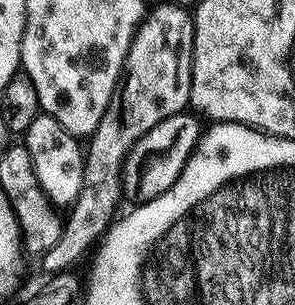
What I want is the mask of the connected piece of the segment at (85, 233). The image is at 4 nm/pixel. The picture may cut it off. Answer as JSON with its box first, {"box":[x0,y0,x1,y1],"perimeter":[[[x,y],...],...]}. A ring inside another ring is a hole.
{"box":[41,24,167,275],"perimeter":[[[140,24],[136,28],[131,46],[127,49],[125,80],[122,82],[121,92],[117,97],[119,121],[115,121],[116,106],[112,104],[105,107],[105,115],[101,115],[101,123],[97,123],[95,132],[86,142],[83,185],[79,189],[75,204],[70,206],[68,213],[71,214],[66,214],[61,239],[57,239],[57,243],[53,243],[53,247],[49,247],[41,257],[43,269],[47,275],[70,270],[68,269],[70,265],[77,264],[83,256],[86,258],[92,252],[96,242],[111,228],[117,217],[115,208],[118,207],[119,201],[121,202],[123,162],[127,160],[132,147],[149,130],[157,127],[157,123],[163,121],[157,115],[157,103],[161,99],[159,93],[165,93],[167,89],[167,81],[165,81],[167,69],[159,67],[157,71],[147,71],[147,65],[149,65],[147,63],[147,33],[149,31],[148,24]]]}

